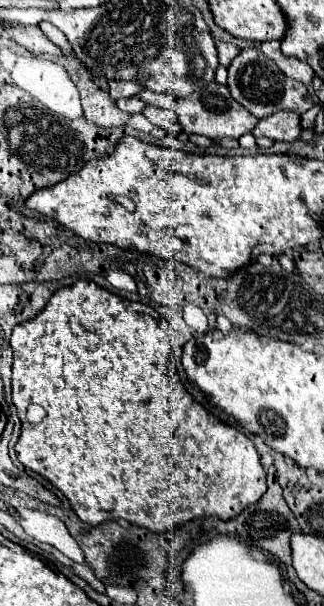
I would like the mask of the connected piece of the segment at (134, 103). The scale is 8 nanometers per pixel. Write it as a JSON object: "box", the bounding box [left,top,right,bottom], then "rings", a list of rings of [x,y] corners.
{"box":[118,97,146,113],"rings":[[[128,97],[128,99],[118,99],[118,109],[120,111],[126,111],[126,113],[142,113],[146,103],[140,101],[138,97]]]}

